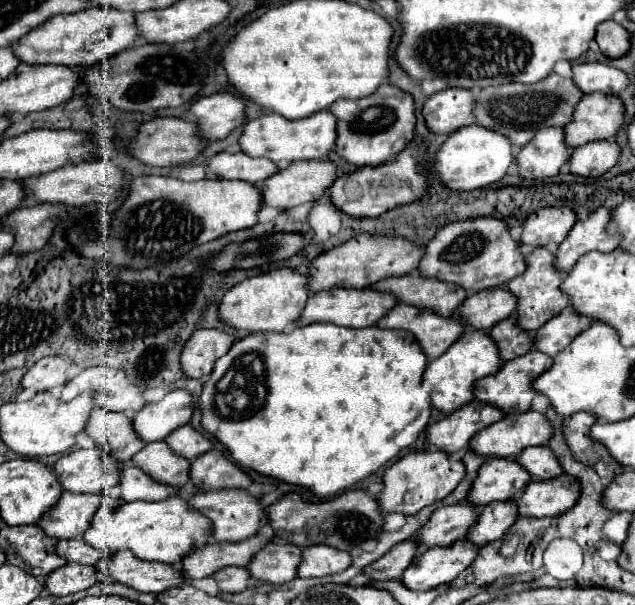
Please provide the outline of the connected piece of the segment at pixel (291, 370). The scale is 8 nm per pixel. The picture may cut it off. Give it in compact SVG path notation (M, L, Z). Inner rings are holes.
M314 322L312 326L298 326L292 332L250 334L234 342L230 352L216 362L210 378L204 382L198 402L202 426L232 452L232 458L242 468L280 478L288 484L306 486L320 498L338 494L374 474L402 448L414 444L428 426L432 400L422 384L428 366L422 352L424 350L420 350L406 330L380 330L378 326L348 330L346 326L332 326L330 322ZM228 372L234 372L234 380L240 378L248 386L248 412L232 412L230 406L226 408L224 404L216 408L216 384Z

